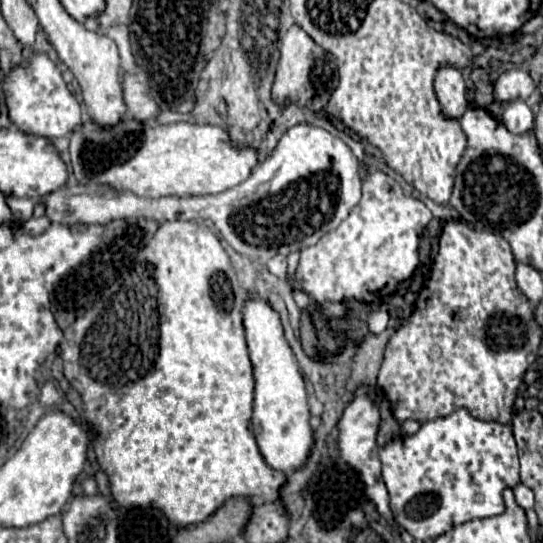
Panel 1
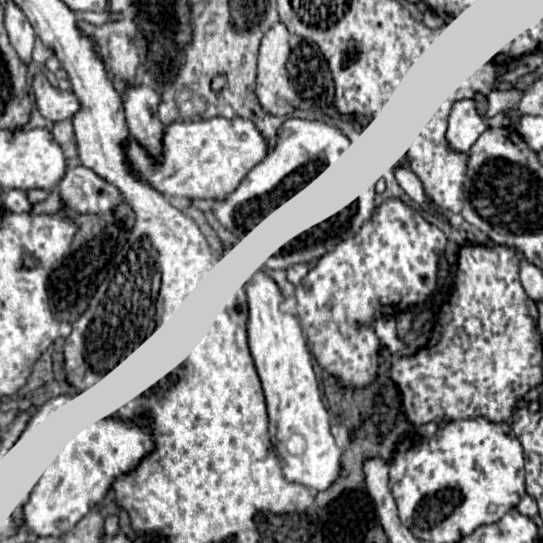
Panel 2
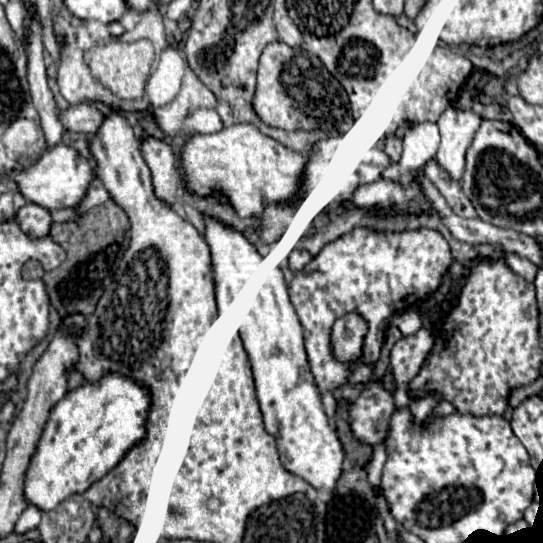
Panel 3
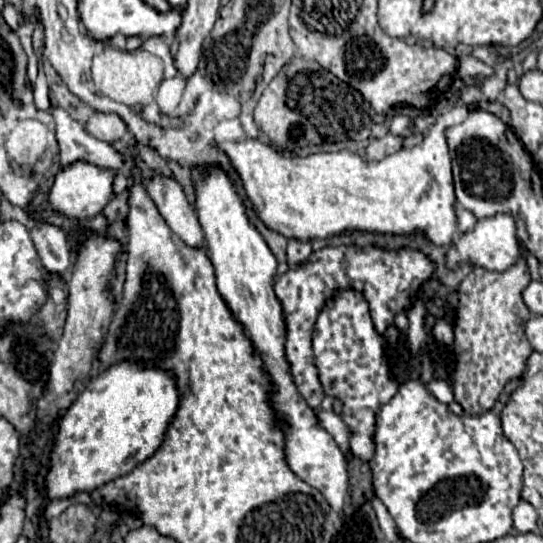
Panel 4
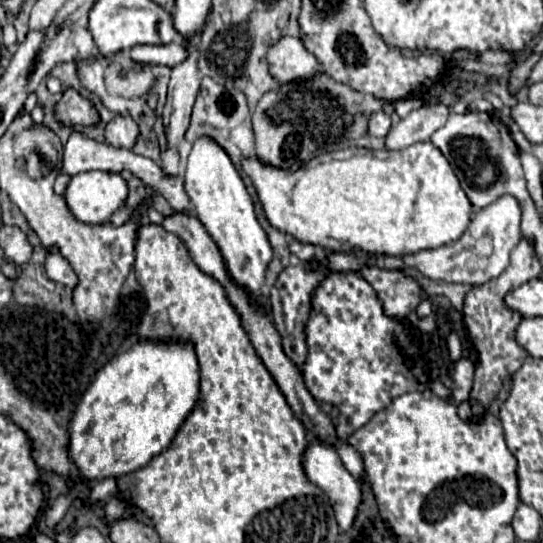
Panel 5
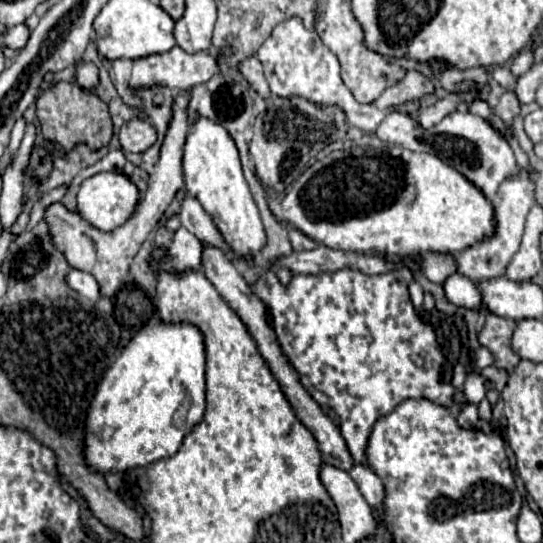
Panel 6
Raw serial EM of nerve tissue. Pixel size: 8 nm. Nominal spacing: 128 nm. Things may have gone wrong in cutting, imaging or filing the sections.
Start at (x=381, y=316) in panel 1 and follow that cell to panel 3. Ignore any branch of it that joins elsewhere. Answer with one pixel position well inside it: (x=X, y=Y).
(x=407, y=355)

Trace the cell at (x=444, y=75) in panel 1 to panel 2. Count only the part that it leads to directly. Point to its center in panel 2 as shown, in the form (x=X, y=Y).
(x=466, y=126)

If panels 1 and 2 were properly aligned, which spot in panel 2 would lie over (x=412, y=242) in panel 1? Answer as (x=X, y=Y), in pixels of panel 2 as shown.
(x=424, y=254)

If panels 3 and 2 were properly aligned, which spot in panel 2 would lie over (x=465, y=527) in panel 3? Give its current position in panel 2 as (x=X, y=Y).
(x=459, y=526)

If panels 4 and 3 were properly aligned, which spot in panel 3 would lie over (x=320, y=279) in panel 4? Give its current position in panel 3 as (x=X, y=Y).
(x=328, y=283)

